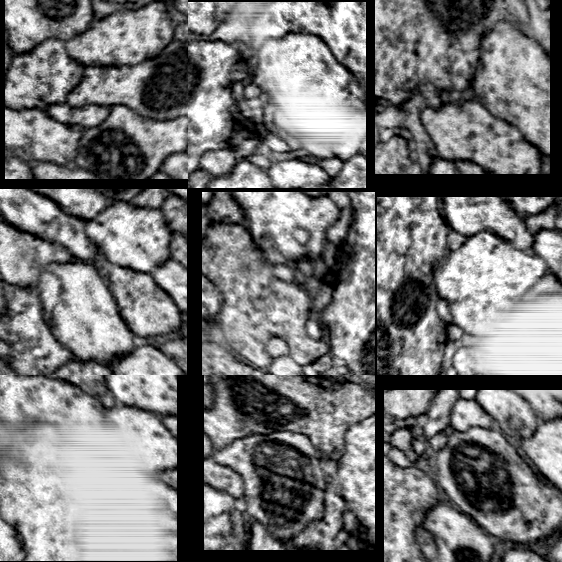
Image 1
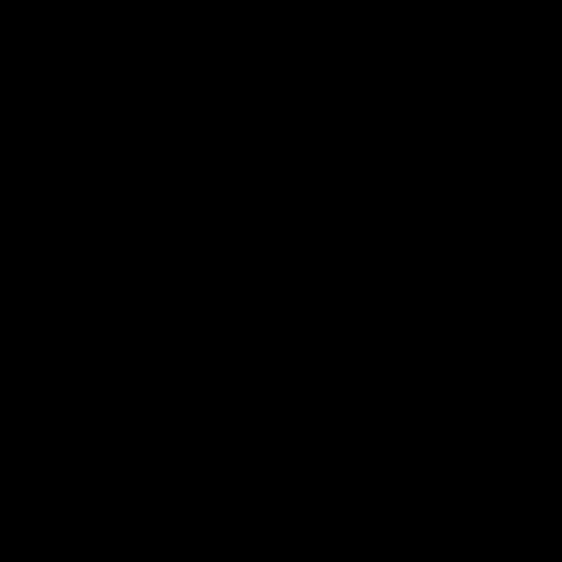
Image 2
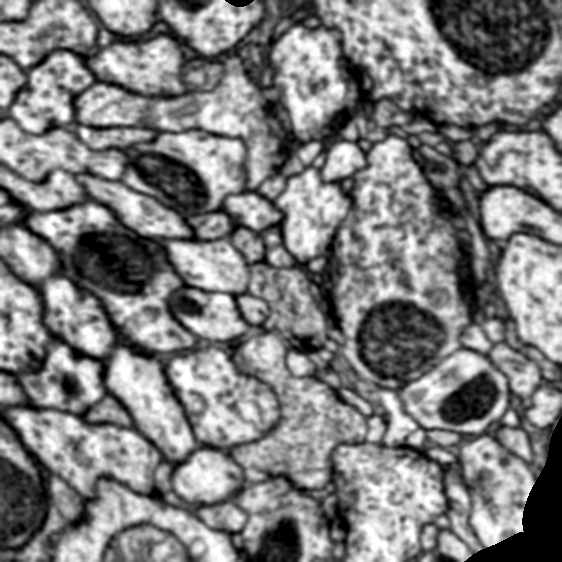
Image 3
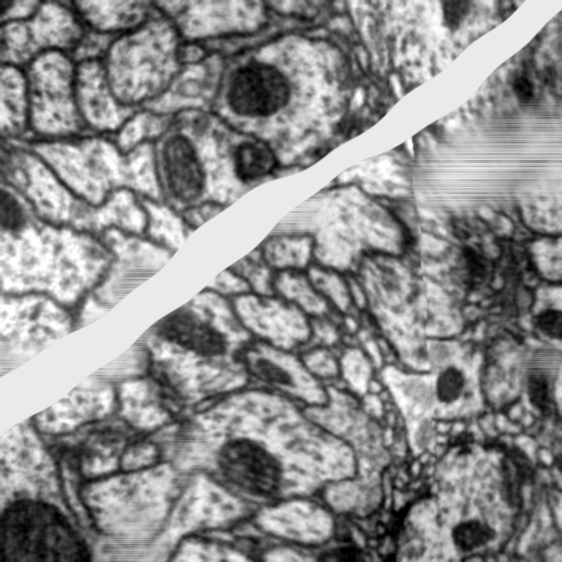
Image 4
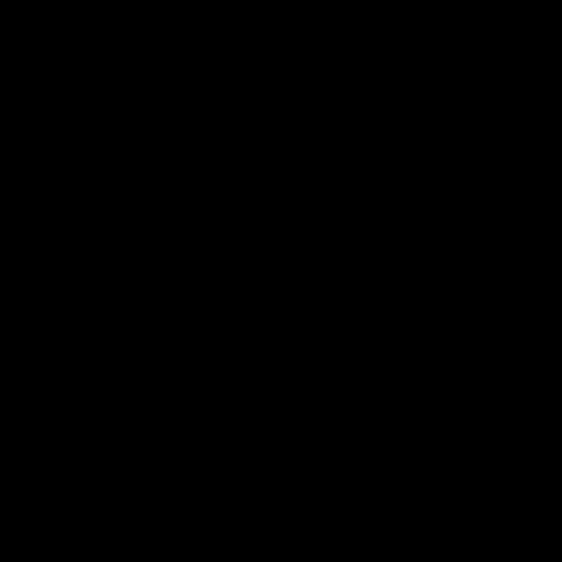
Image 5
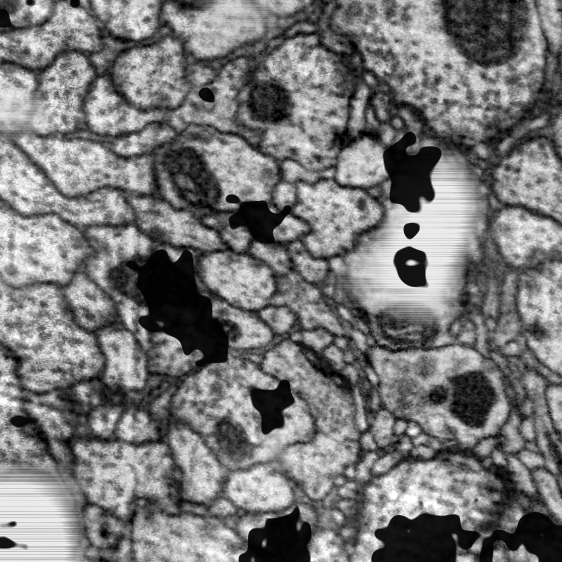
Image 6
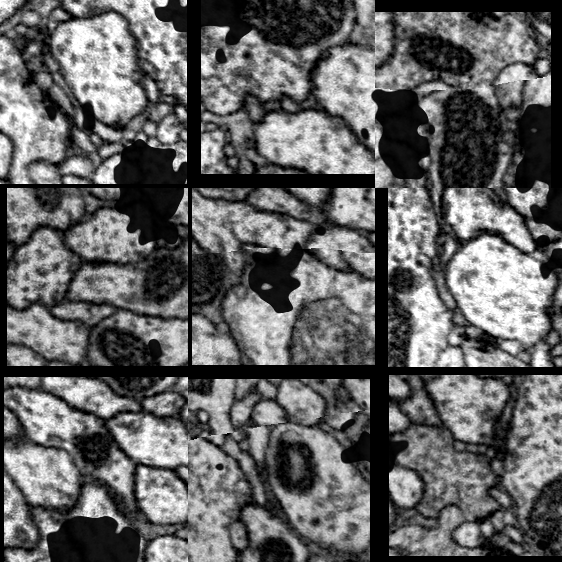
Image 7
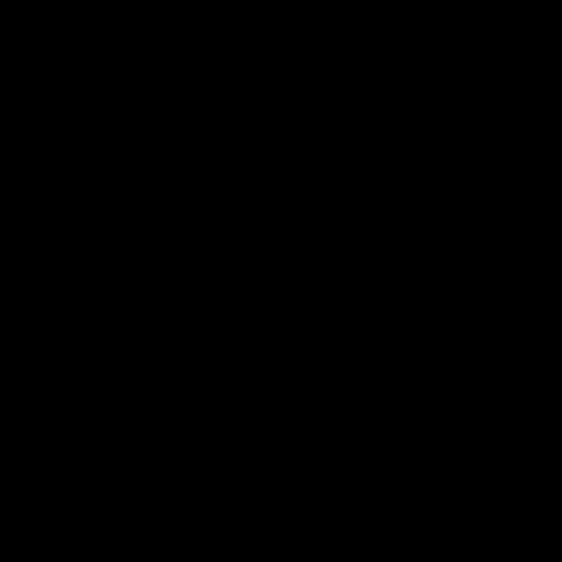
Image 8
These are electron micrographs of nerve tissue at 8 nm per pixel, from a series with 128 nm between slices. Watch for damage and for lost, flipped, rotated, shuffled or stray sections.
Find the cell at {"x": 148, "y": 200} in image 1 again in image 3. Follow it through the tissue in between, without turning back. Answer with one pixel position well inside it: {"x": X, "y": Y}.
{"x": 211, "y": 226}

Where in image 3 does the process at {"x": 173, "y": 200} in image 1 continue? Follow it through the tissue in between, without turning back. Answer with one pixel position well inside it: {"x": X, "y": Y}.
{"x": 254, "y": 248}

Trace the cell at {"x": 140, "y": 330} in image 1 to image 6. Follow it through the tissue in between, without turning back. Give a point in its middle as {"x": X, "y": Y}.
{"x": 236, "y": 329}

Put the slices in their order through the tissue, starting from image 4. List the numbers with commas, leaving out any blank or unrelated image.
4, 6, 3, 7, 1

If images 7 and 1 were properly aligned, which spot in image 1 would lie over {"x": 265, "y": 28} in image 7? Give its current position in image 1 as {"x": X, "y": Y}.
{"x": 436, "y": 33}

